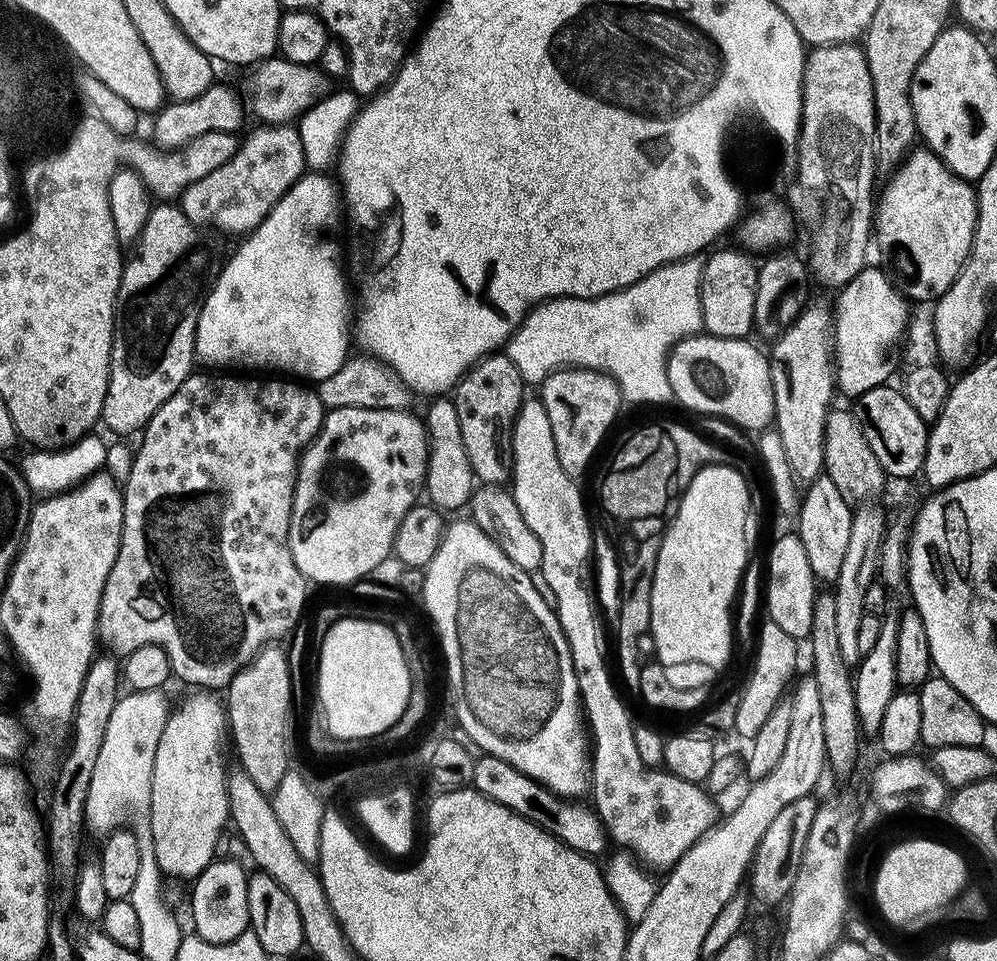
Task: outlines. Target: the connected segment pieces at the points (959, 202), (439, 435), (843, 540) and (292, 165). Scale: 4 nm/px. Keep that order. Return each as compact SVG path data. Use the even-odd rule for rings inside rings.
M927 150L921 152L913 151L911 155L905 159L904 163L891 173L888 185L884 188L884 193L879 193L878 199L875 201L876 206L876 244L882 251L888 255L890 263L896 267L894 271L895 279L898 281L899 287L902 289L905 297L909 301L919 302L924 300L935 301L937 298L944 295L952 289L953 284L956 283L966 261L969 259L972 251L972 238L976 234L976 217L978 215L978 192L969 181L963 180L960 176L955 176L945 164L937 158L935 154Z
M443 395L435 397L429 404L432 405L422 412L424 430L428 434L428 469L424 475L423 487L428 488L427 499L431 507L439 508L441 513L449 514L448 512L456 512L459 508L467 509L471 505L472 494L478 487L478 481L470 466L462 430L458 426L455 399Z
M817 478L805 488L808 489L805 492L803 489L798 507L798 535L802 547L806 550L806 559L810 562L812 575L820 582L835 582L841 573L842 562L849 547L854 508L846 498L842 498L838 486L834 486L834 482L826 478Z
M260 126L241 141L234 158L180 196L184 216L195 224L208 221L236 234L250 234L305 173L307 163L299 131L292 126Z

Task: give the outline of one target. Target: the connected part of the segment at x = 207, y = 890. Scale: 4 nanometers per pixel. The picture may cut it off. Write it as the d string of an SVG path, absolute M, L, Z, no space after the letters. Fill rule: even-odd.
M217 858L197 876L192 888L192 924L195 935L210 944L228 944L249 931L246 886L249 873L236 860Z

